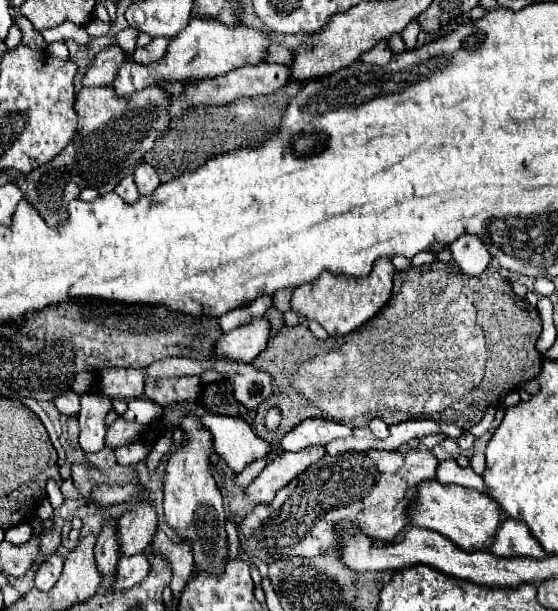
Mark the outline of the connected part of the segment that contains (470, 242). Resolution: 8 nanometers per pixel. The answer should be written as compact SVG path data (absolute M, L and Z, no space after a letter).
M462 235L450 245L450 251L456 267L468 277L478 277L478 273L482 273L490 263L490 253L478 237Z

